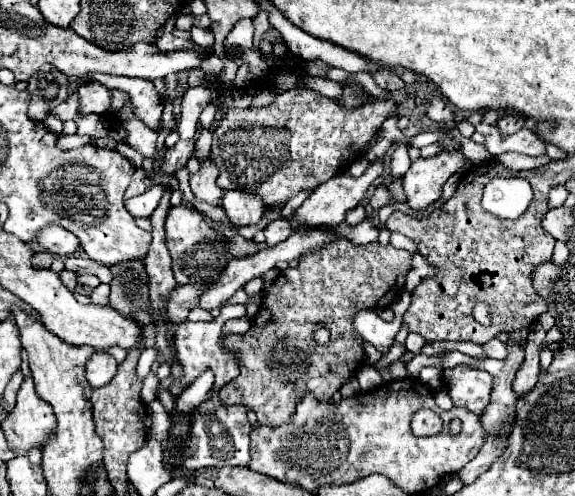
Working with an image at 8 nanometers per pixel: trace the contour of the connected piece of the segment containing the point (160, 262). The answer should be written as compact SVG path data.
M170 191L164 193L160 205L156 207L156 211L152 213L150 221L152 221L152 243L150 243L150 251L146 255L146 273L150 279L150 299L154 299L154 303L158 303L158 299L162 299L162 295L166 295L166 291L172 291L178 283L172 275L170 269L170 253L166 247L166 233L164 233L164 221L166 215L170 211Z

